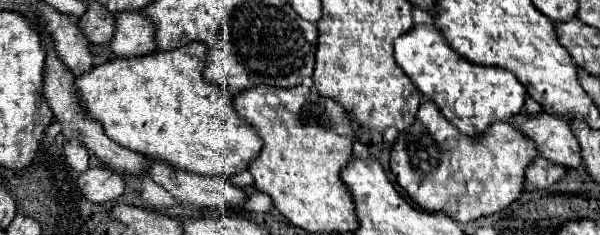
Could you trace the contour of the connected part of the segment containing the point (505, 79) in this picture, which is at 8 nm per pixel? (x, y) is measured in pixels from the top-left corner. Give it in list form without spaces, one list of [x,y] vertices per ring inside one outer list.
[[[416,24],[394,42],[398,66],[408,74],[414,86],[442,110],[464,136],[478,138],[494,122],[508,122],[518,116],[526,102],[526,88],[520,80],[502,68],[486,68],[468,62],[454,52],[434,24]]]

